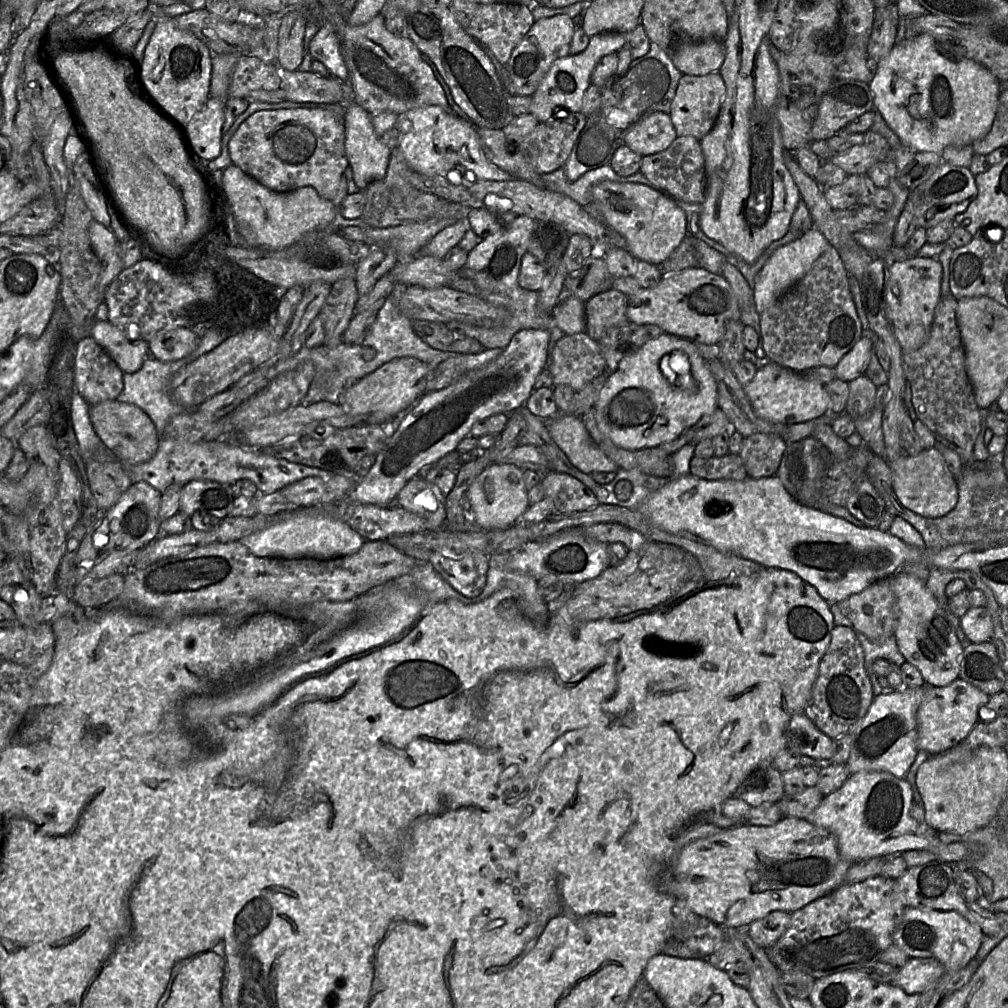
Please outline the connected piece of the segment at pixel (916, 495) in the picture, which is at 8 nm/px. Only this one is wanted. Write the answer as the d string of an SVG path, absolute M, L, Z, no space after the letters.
M937 448L925 449L916 456L903 454L892 465L894 490L901 503L911 511L928 518L937 518L952 511L959 498L958 483Z

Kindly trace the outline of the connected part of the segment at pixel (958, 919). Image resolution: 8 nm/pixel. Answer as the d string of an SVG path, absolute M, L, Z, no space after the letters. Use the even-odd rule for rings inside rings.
M906 908L893 932L893 944L910 958L935 958L945 968L945 975L964 968L977 954L985 935L976 923L972 923L954 911Z

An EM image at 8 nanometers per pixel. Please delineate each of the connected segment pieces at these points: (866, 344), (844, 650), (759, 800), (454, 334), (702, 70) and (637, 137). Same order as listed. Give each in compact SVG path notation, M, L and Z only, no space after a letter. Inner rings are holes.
M862 335L835 367L836 379L850 382L864 375L871 360L872 349L872 338L869 335Z
M836 626L819 665L818 676L811 697L805 707L805 715L829 738L835 740L867 713L875 698L872 684L865 670L862 646L852 627Z
M763 764L749 773L732 797L742 799L755 807L776 803L784 795L782 772L772 764Z
M411 320L414 333L430 347L462 355L477 354L484 350L476 339L452 329L448 323Z
M675 39L669 54L674 65L683 74L703 76L719 72L725 59L725 46L723 41L715 39Z
M653 112L624 137L624 144L641 156L665 150L676 138L675 127L669 113Z

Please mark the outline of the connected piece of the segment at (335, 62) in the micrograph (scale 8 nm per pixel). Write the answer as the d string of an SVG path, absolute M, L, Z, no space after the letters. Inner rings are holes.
M320 27L309 43L309 54L328 69L330 76L352 85L349 71L343 60L336 34L327 27Z

